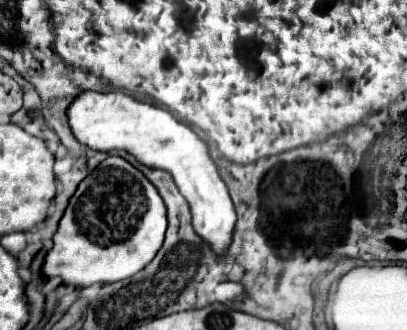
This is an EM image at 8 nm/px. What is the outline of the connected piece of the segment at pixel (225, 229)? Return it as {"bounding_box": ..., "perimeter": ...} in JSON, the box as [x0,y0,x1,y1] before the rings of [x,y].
{"bounding_box":[68,92,236,254],"perimeter":[[[82,92],[82,96],[78,96],[68,108],[68,122],[76,140],[92,150],[102,150],[102,152],[126,150],[138,160],[138,150],[140,150],[138,142],[152,142],[144,146],[142,162],[150,168],[160,168],[172,174],[180,194],[190,204],[194,230],[210,246],[214,246],[214,252],[218,254],[226,252],[236,224],[234,204],[228,196],[226,184],[222,182],[216,170],[216,164],[210,158],[208,146],[186,124],[178,122],[168,110],[162,110],[146,102],[138,102],[122,92],[108,92],[108,94]]]}

